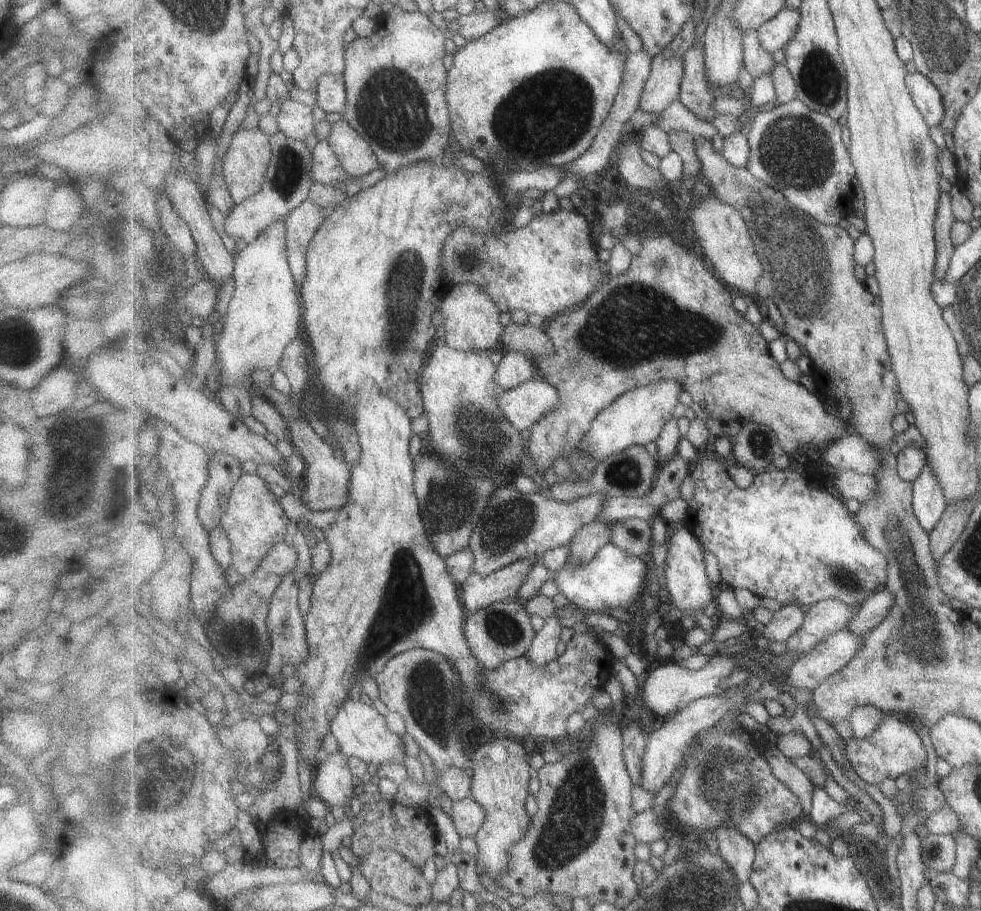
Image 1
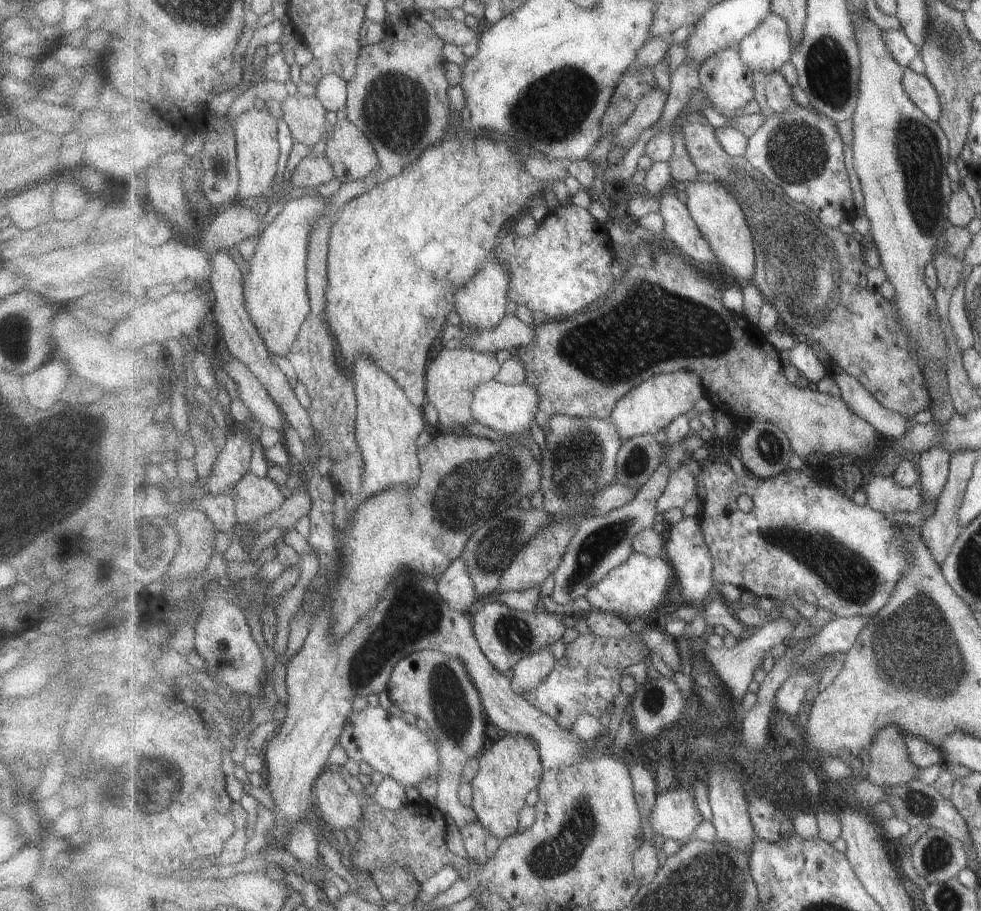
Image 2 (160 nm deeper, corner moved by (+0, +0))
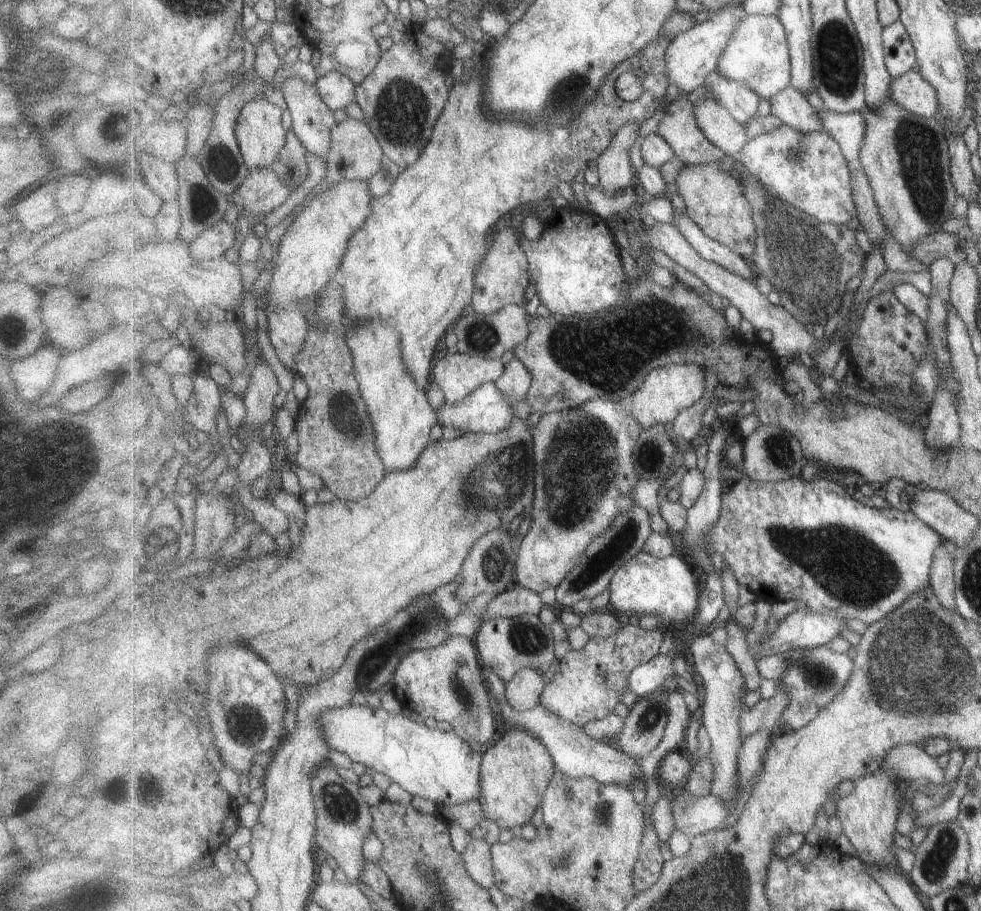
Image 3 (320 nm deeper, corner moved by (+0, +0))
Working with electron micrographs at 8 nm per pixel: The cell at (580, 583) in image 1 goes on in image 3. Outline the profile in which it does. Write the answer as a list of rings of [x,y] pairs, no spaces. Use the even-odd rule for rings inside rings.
[[[644,550],[629,559],[612,578],[609,609],[617,614],[655,615],[664,623],[687,625],[693,622],[700,608],[699,576],[681,556],[660,559]]]

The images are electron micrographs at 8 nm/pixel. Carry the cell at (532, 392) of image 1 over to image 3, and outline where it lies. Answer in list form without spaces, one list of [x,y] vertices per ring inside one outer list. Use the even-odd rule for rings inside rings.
[[[485,383],[474,390],[465,400],[445,403],[438,410],[438,422],[441,426],[459,428],[461,433],[496,433],[508,428],[514,421],[515,402],[501,392],[496,383]]]

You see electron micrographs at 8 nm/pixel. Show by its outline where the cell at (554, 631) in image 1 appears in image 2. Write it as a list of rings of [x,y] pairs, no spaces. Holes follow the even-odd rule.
[[[543,646],[537,653],[523,658],[520,665],[513,668],[512,686],[519,695],[537,688],[556,668],[557,660],[553,656],[551,646]]]

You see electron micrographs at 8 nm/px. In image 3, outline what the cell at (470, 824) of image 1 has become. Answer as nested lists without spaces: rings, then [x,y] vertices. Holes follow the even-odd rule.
[[[474,837],[469,846],[462,852],[462,857],[470,877],[477,884],[486,889],[495,885],[492,844],[489,844],[485,839]]]

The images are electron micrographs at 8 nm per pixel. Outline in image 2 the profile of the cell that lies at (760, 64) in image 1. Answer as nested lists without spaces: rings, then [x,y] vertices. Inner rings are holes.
[[[779,70],[767,74],[767,72],[753,72],[755,87],[755,100],[760,106],[760,113],[765,117],[783,114],[795,106],[793,90],[789,82],[785,80]]]

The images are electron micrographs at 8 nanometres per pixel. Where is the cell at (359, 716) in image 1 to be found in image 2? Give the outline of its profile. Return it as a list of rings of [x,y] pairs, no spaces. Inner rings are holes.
[[[368,705],[353,712],[340,735],[339,744],[348,758],[369,764],[373,770],[392,777],[403,787],[415,787],[421,780],[439,778],[441,756],[437,743],[415,725],[407,724],[402,717],[389,714],[389,710],[381,705]]]

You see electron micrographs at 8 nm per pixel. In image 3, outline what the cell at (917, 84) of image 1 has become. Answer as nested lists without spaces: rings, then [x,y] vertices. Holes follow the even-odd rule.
[[[917,70],[892,79],[892,99],[899,106],[922,117],[939,116],[940,98],[936,88]]]

